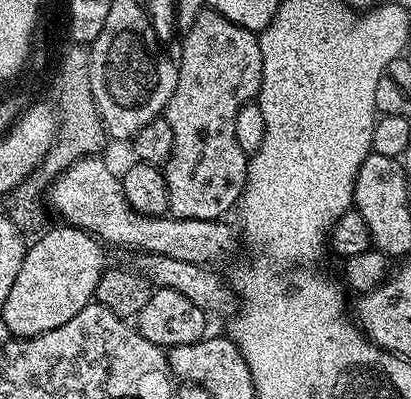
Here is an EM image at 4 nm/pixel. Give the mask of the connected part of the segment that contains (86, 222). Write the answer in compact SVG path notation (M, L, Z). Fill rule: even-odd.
M86 156L84 160L73 162L50 185L49 197L60 221L66 222L72 228L80 228L83 232L90 232L92 236L108 245L120 244L123 248L140 248L138 251L153 256L165 258L178 258L180 262L193 262L206 265L207 260L215 260L218 256L227 256L235 248L235 232L229 225L219 220L177 220L174 216L149 217L143 216L129 204L123 189L123 181L118 175L111 173L109 165L99 156Z

